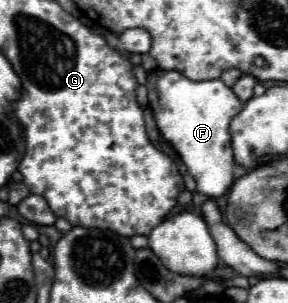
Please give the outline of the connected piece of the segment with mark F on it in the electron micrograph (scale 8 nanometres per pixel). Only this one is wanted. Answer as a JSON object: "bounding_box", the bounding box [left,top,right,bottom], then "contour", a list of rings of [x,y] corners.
{"bounding_box":[148,70,242,198],"contour":[[[152,70],[148,74],[148,96],[162,136],[180,154],[188,174],[196,180],[196,190],[208,198],[220,198],[234,180],[234,156],[228,126],[242,110],[242,102],[222,80],[194,82],[176,70]]]}

